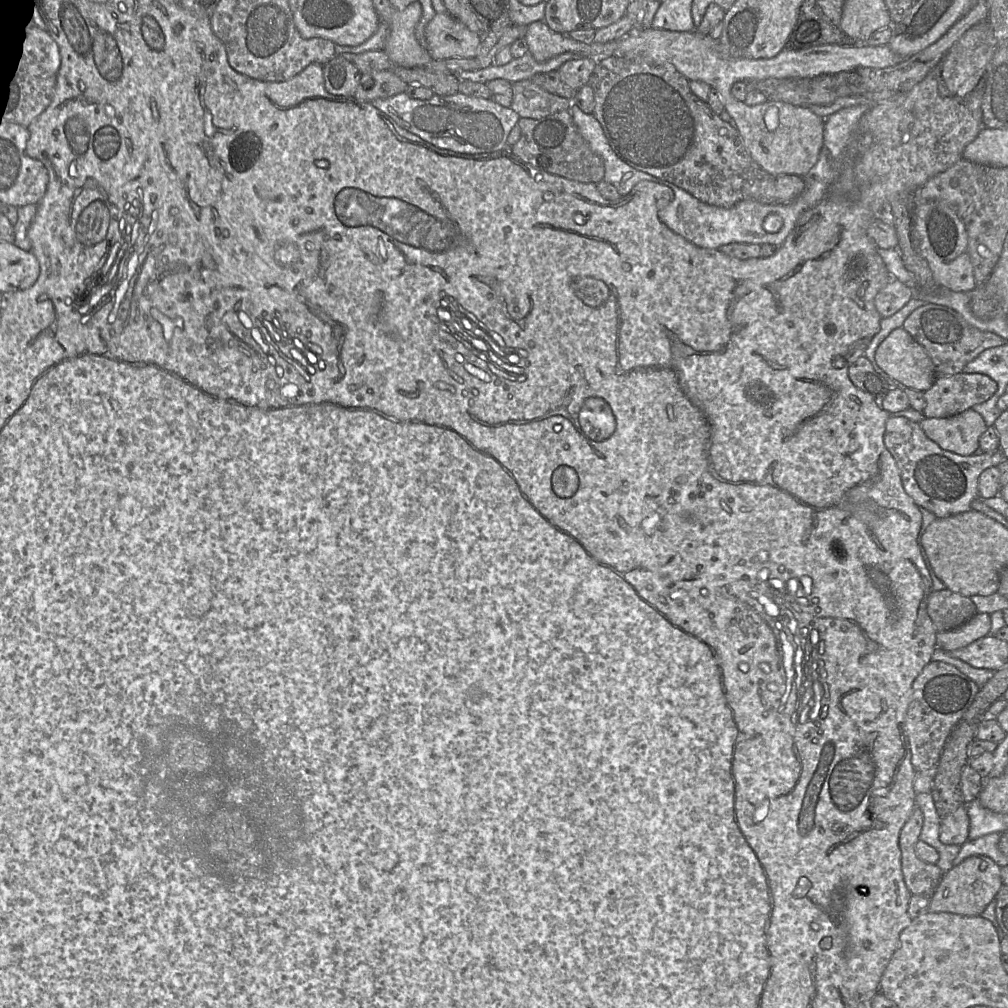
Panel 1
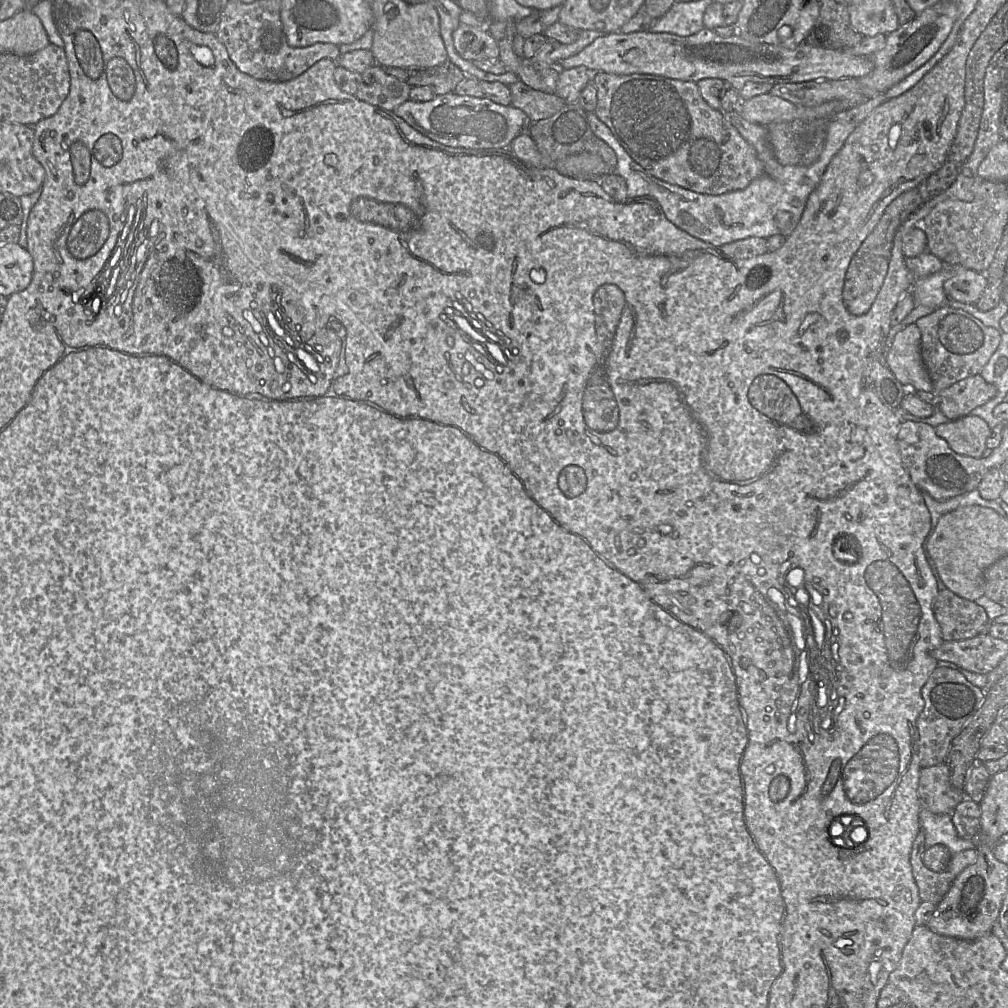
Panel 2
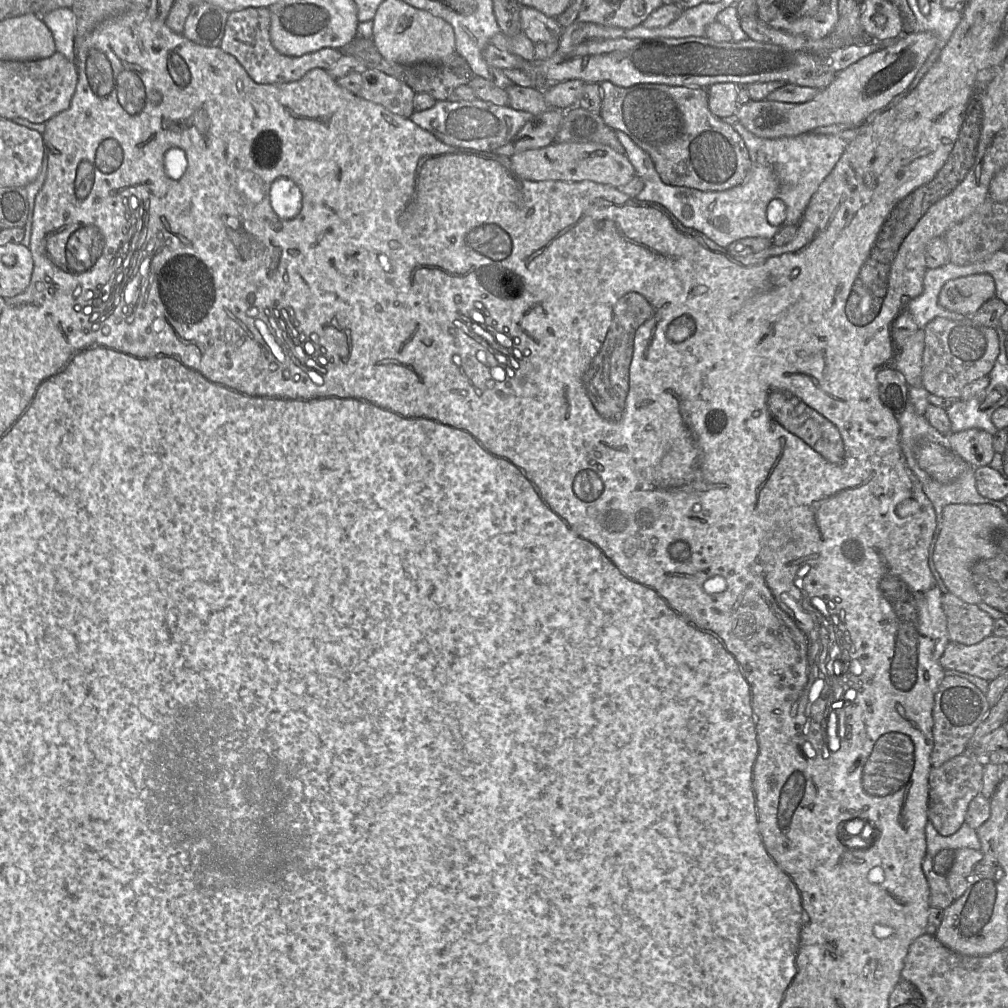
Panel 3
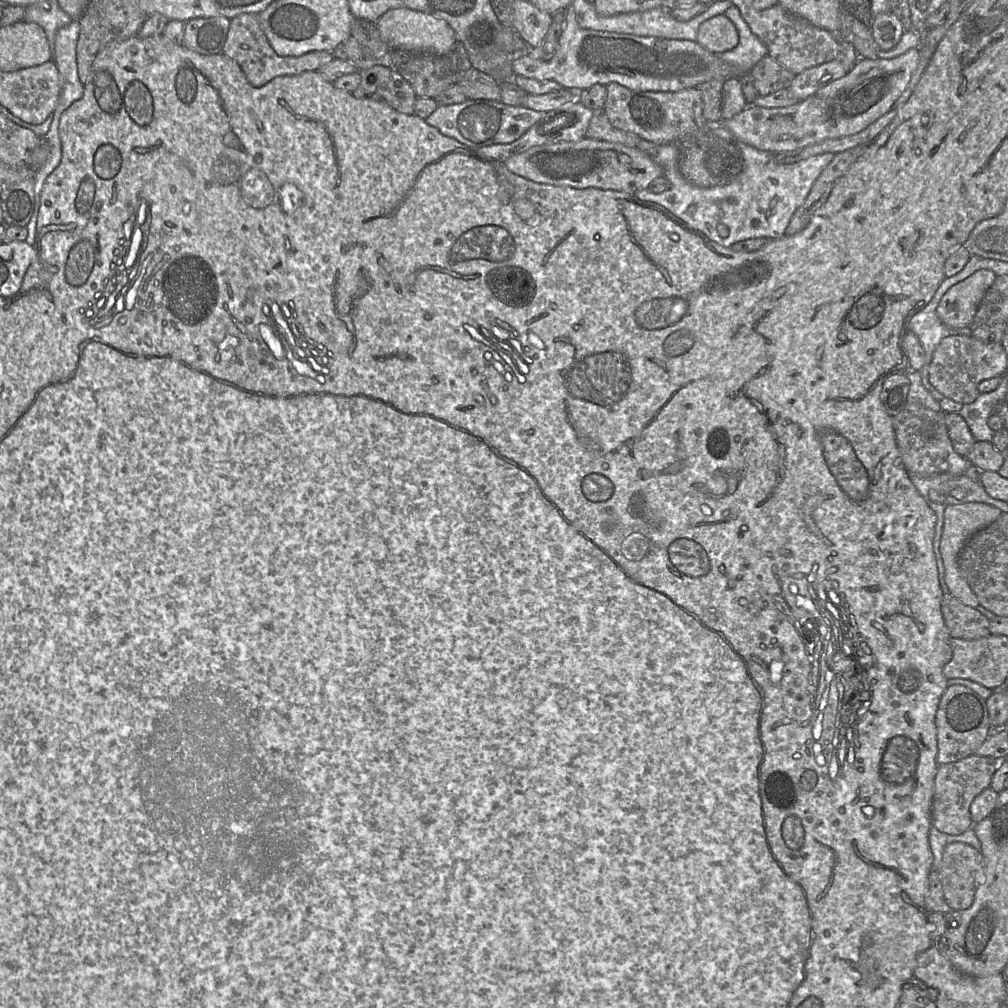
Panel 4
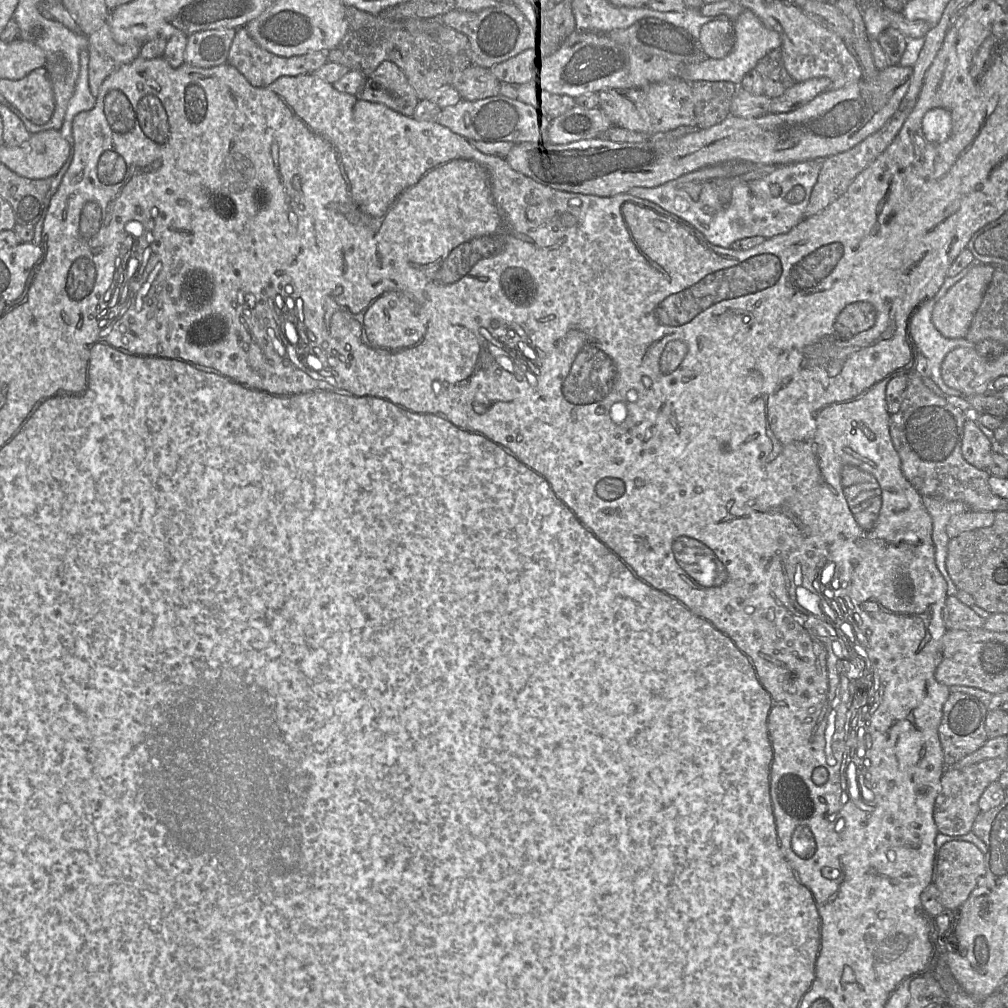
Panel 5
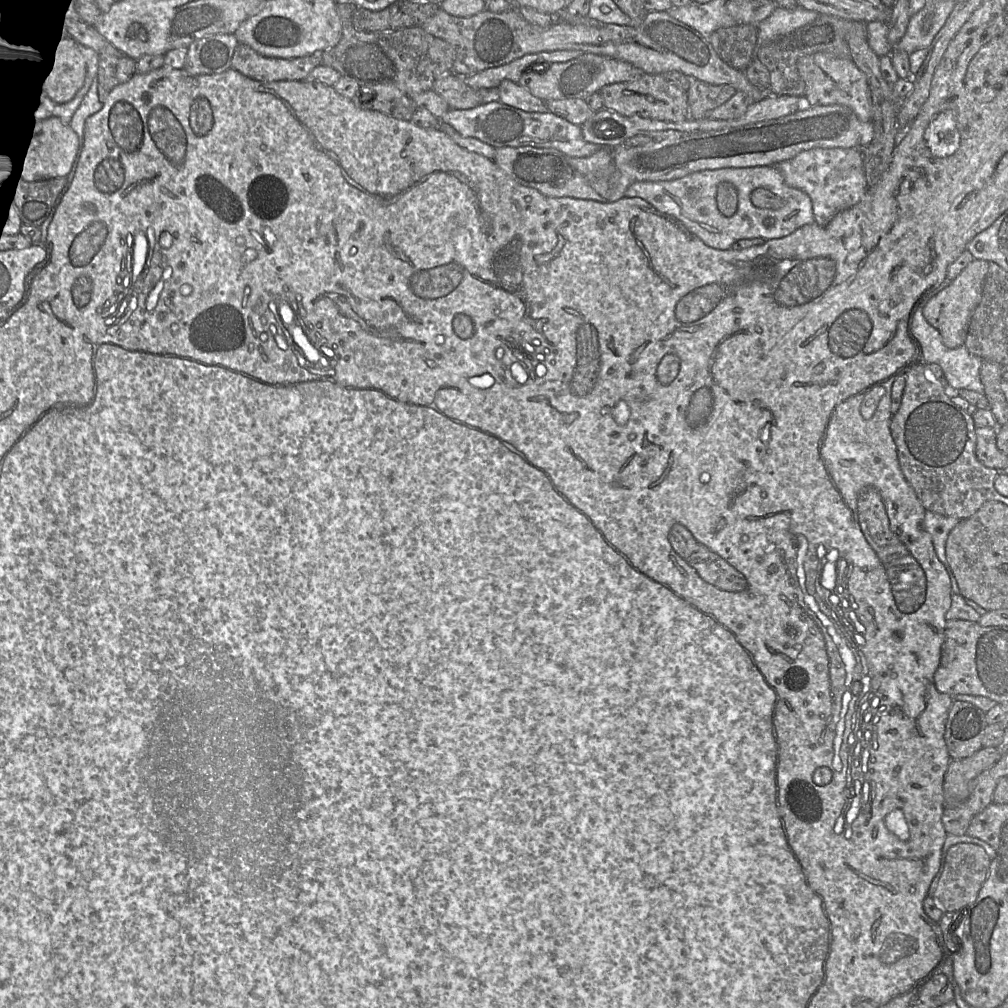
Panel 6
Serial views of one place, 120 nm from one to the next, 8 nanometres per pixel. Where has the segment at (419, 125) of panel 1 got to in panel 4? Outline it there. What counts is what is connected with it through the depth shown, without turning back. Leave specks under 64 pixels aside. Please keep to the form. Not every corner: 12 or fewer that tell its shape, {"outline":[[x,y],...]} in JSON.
{"outline":[[500,100],[438,105],[424,121],[479,149],[517,140],[545,112]]}

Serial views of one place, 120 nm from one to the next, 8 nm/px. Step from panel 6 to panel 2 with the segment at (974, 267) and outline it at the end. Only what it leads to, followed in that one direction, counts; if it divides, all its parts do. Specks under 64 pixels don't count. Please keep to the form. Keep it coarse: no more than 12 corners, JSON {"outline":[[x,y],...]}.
{"outline":[[953,267],[944,282],[948,299],[976,304],[987,286],[984,273]]}

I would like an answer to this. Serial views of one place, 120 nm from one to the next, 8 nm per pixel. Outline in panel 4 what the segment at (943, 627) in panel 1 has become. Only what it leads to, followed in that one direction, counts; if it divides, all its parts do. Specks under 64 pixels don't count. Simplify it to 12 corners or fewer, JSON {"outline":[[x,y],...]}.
{"outline":[[951,594],[942,614],[952,638],[990,635],[990,621]]}

